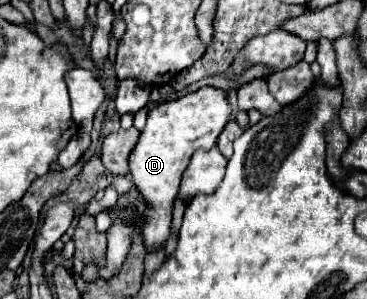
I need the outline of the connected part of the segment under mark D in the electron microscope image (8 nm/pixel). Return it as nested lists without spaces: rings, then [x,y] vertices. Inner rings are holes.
[[[200,88],[198,92],[186,94],[178,100],[160,102],[156,104],[146,120],[144,130],[140,132],[140,138],[130,154],[130,178],[134,182],[134,188],[138,190],[140,198],[148,206],[148,222],[144,226],[144,242],[146,248],[158,248],[164,244],[170,236],[170,224],[172,224],[172,206],[178,196],[180,178],[186,170],[192,154],[202,148],[210,150],[210,146],[216,144],[222,128],[226,126],[230,118],[230,102],[226,92],[218,88]]]

